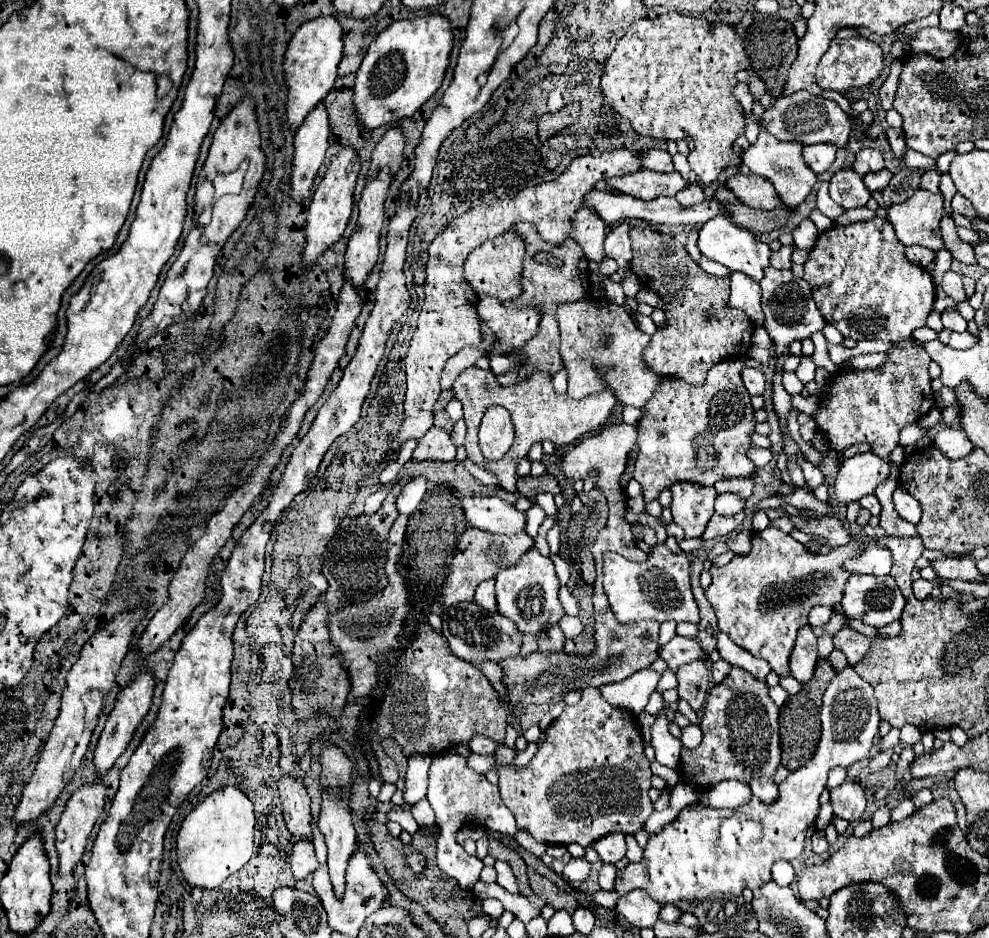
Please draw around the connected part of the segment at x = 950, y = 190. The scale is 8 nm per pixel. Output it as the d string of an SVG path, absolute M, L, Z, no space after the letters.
M945 173L941 175L941 180L939 183L940 192L944 198L944 208L948 214L951 215L952 208L951 208L951 201L954 195L957 192L957 189L949 175L949 173Z

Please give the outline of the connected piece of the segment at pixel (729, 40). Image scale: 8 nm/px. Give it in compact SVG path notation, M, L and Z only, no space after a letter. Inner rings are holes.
M666 13L656 19L642 19L628 27L628 33L624 33L612 55L604 61L600 87L606 105L630 121L638 135L666 141L686 139L686 135L694 137L694 150L687 159L698 181L710 185L724 169L740 165L740 155L732 151L732 143L744 133L744 111L732 97L732 89L738 83L734 77L736 71L748 67L748 63L744 39L734 31L734 27L720 21L710 23L680 13Z

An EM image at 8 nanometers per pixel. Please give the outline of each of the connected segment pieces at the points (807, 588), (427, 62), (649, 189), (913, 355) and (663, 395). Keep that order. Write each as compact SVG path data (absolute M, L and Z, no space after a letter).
M772 523L752 537L752 549L744 557L734 557L726 567L710 567L712 583L706 597L712 603L718 629L736 645L762 657L780 675L790 675L790 653L796 631L808 625L808 613L816 605L834 607L842 599L842 589L850 577L840 565L860 553L858 543L836 547L828 555L812 553L808 547L776 529Z
M424 15L416 19L394 21L368 47L368 53L356 73L354 107L360 123L366 129L376 129L414 115L442 85L450 65L454 45L448 17Z
M642 169L638 173L630 173L630 175L624 175L624 177L606 179L606 185L620 191L620 193L632 195L636 199L652 201L660 195L674 197L680 189L684 189L688 185L688 181L684 181L676 171L656 173L656 171Z
M914 341L908 347L892 347L886 355L888 359L876 369L834 373L818 393L820 413L814 413L812 419L818 431L824 433L830 449L844 451L852 443L868 441L876 455L888 459L898 445L898 433L934 407L932 379L928 375L932 359L920 343Z
M736 359L736 361L720 361L720 363L716 363L716 365L708 371L708 379L706 379L706 383L704 383L702 387L688 385L688 383L676 379L676 377L664 377L660 389L658 389L658 391L654 393L654 397L642 407L642 413L644 413L644 415L642 415L642 419L638 421L638 447L640 447L640 453L638 453L638 459L636 459L634 479L642 485L642 489L644 489L644 501L646 501L646 503L654 501L654 499L660 495L660 491L666 489L666 487L670 487L674 481L694 481L694 483L700 483L700 485L714 485L714 483L716 483L718 479L722 479L722 477L750 477L750 475L752 475L754 465L752 465L752 461L746 457L746 449L750 447L750 433L754 433L756 421L754 421L754 415L752 415L754 409L752 409L752 405L750 405L750 395L748 395L748 391L744 389L744 383L742 383L742 377L740 377L742 367L744 367L744 363L742 363L740 359Z

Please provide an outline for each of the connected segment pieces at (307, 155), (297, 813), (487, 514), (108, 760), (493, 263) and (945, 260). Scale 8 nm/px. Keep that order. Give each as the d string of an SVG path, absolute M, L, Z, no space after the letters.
M324 101L316 105L294 135L294 171L292 171L292 197L302 199L310 193L312 181L322 165L328 149L330 125Z
M284 775L284 779L278 785L280 799L282 799L282 815L286 821L286 827L294 839L314 839L314 825L310 817L310 797L306 795L306 789L298 785L298 781L290 775Z
M462 497L462 509L468 525L480 531L516 535L526 525L524 513L500 497Z
M146 671L144 675L138 675L132 679L132 683L128 687L124 687L116 699L116 707L112 709L112 713L108 715L108 721L104 725L104 731L98 739L96 751L94 751L94 765L96 765L96 773L98 777L104 775L108 769L114 767L116 759L124 753L124 749L128 747L138 723L144 719L144 715L150 709L150 701L152 701L152 689L154 689L154 681L150 671Z
M510 227L506 233L502 233L500 237L494 237L492 241L486 241L484 245L480 245L468 255L464 263L464 279L468 281L468 285L472 285L478 299L496 297L500 303L512 301L522 293L520 273L522 273L524 253L526 253L524 239L516 233L514 227Z
M944 249L944 251L938 251L936 253L936 257L934 257L934 275L932 275L932 279L934 279L936 285L942 283L942 275L950 269L950 263L952 263L950 251Z

